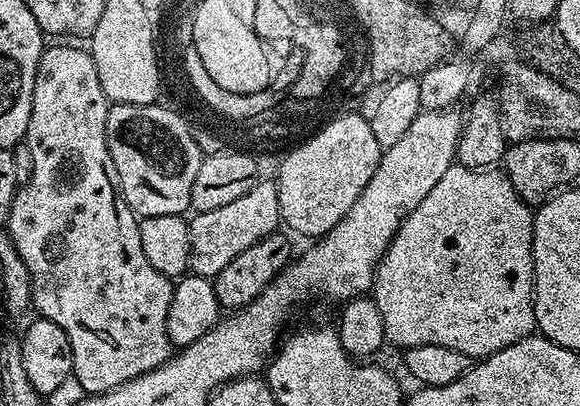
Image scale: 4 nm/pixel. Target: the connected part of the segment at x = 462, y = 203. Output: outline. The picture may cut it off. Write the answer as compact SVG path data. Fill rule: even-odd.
M456 165L453 172L441 176L441 180L437 180L436 186L433 187L433 192L429 192L429 196L425 196L425 200L421 200L421 204L417 204L417 208L413 208L411 215L403 221L375 272L373 297L377 308L381 308L381 320L385 320L386 341L400 348L441 344L441 348L453 348L453 352L461 352L469 360L482 360L490 354L501 352L501 348L509 348L509 344L517 344L523 338L532 337L536 329L535 261L531 255L534 227L535 216L532 207L521 200L521 196L502 169Z

